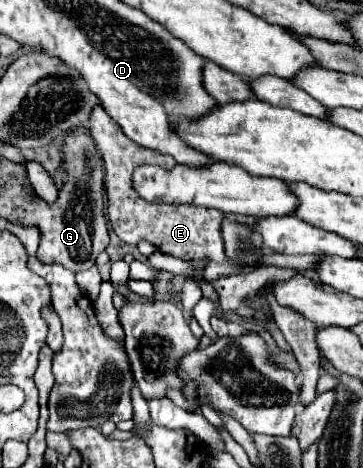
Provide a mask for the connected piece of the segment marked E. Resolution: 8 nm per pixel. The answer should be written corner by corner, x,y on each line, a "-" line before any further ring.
97,105
89,119
87,119
89,133
105,161
105,191
107,191
107,217
111,223
111,229
117,233
117,237
123,243
137,245
139,241
149,241
157,245
157,249
165,255
177,257
181,261
215,261
223,263
227,259
225,245
221,237
221,221
223,213
217,209
207,207
195,207
195,205
181,205
181,207
169,207
169,205
155,205
143,201
133,185
131,185
131,173
137,165
155,163
163,167
175,165
175,159
171,155
157,153
147,147
139,147
135,141
131,141
121,127
115,121
109,121
107,113

